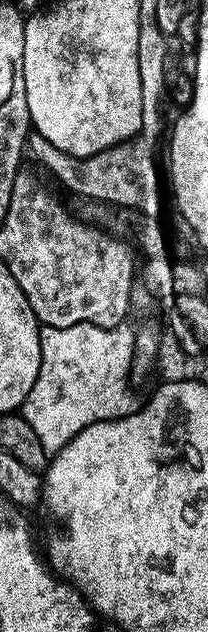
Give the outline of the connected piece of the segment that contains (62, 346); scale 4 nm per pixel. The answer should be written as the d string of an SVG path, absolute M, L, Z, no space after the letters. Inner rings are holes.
M92 323L72 327L40 328L40 375L32 383L21 417L32 427L44 451L59 453L84 427L97 421L126 417L136 408L130 377L134 364L134 338L129 324L105 329Z

